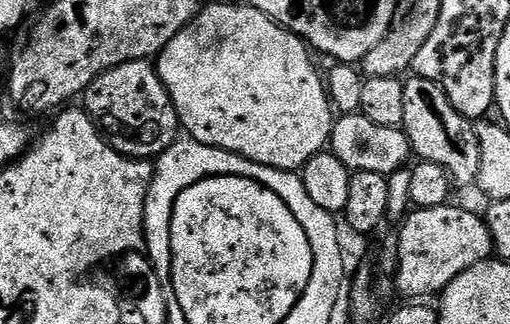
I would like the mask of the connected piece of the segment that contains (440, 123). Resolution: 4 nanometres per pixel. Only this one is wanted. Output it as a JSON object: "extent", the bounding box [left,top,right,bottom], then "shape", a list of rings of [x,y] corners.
{"extent":[401,75,480,185],"shape":[[[415,75],[409,79],[404,83],[404,122],[401,129],[410,139],[413,155],[418,160],[444,166],[455,185],[473,185],[480,167],[480,142],[474,132],[475,125],[467,116],[462,116],[452,102],[448,102],[448,94],[444,94],[436,82],[428,82],[428,78]]]}

